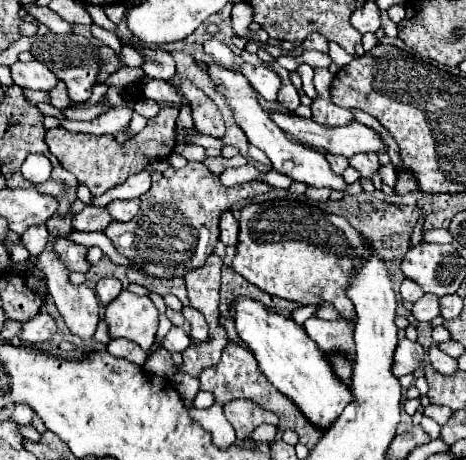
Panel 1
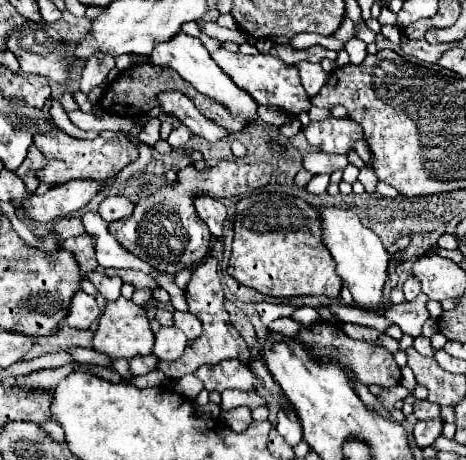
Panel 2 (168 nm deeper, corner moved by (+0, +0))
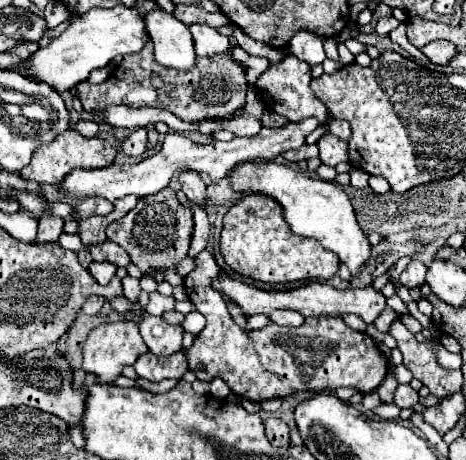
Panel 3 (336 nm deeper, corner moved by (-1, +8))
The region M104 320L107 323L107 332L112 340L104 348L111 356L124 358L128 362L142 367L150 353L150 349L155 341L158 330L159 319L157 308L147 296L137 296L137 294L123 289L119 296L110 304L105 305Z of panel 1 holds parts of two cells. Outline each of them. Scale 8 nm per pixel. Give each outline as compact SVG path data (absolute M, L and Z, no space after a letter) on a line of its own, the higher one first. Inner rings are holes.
M123 289L110 304L105 305L104 320L112 339L125 339L150 353L158 330L157 308L147 296Z
M122 338L112 339L104 348L111 356L124 358L124 360L128 360L128 362L132 362L139 367L145 365L148 357L148 353L144 352L139 345Z

